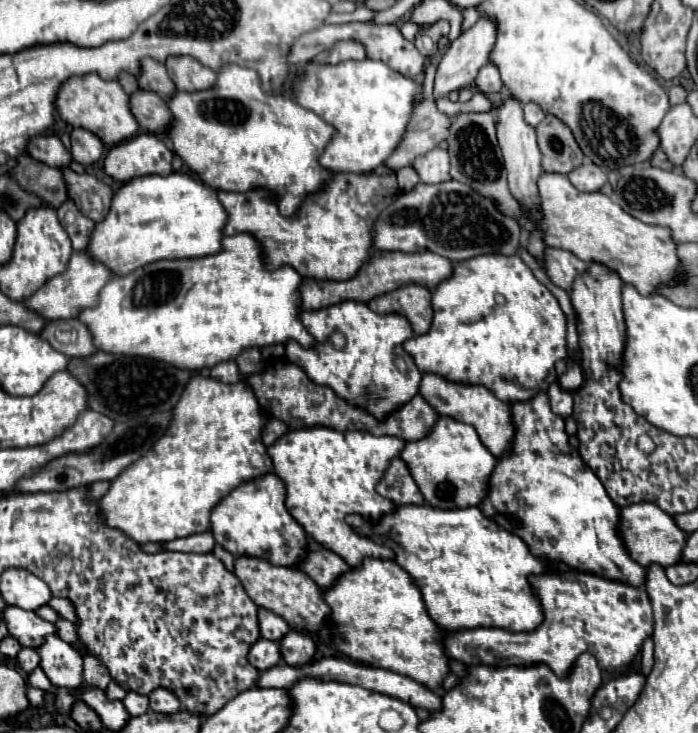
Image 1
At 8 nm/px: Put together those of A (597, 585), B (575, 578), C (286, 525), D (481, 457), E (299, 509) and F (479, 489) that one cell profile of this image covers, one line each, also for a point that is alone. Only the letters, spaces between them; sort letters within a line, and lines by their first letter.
A B
C
D F
E

